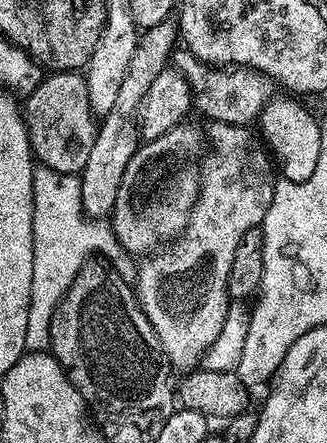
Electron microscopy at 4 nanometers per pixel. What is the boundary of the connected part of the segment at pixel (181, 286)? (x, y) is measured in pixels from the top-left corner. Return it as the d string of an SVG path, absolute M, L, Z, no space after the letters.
M211 122L206 125L205 140L209 145L209 155L201 164L199 197L191 211L187 228L170 246L156 251L146 261L147 268L143 266L138 269L138 275L133 281L139 305L143 307L143 312L161 342L163 353L175 370L194 369L204 359L213 342L217 341L229 307L227 279L233 267L233 254L237 254L237 246L243 244L245 234L262 225L273 202L277 172L268 149L261 143L260 137L251 131L250 127L241 124Z

